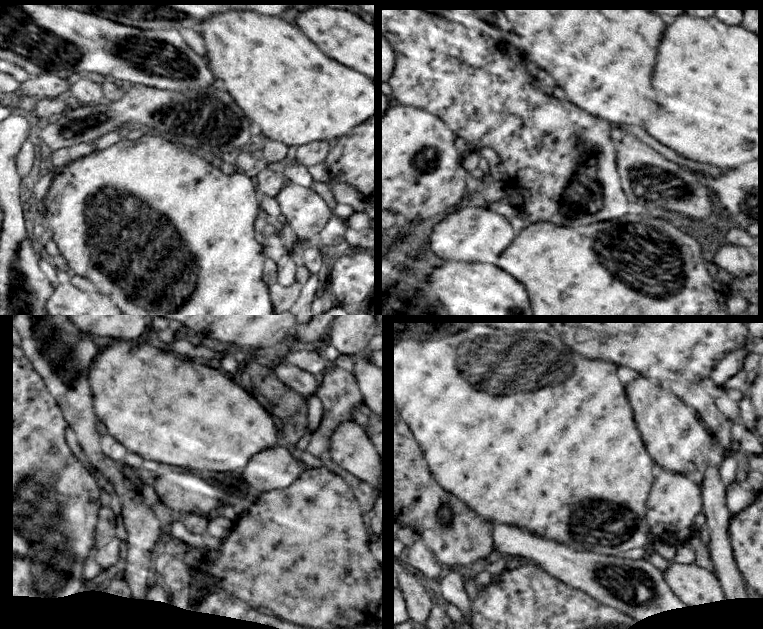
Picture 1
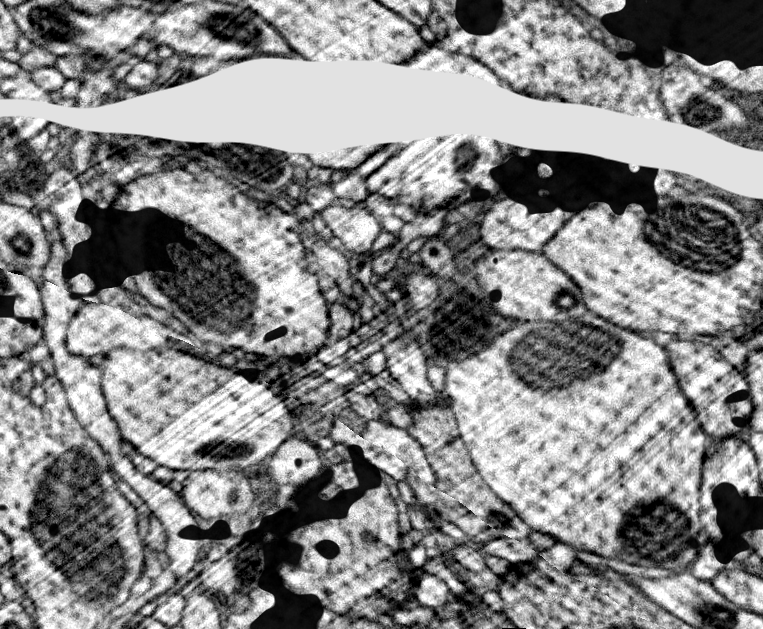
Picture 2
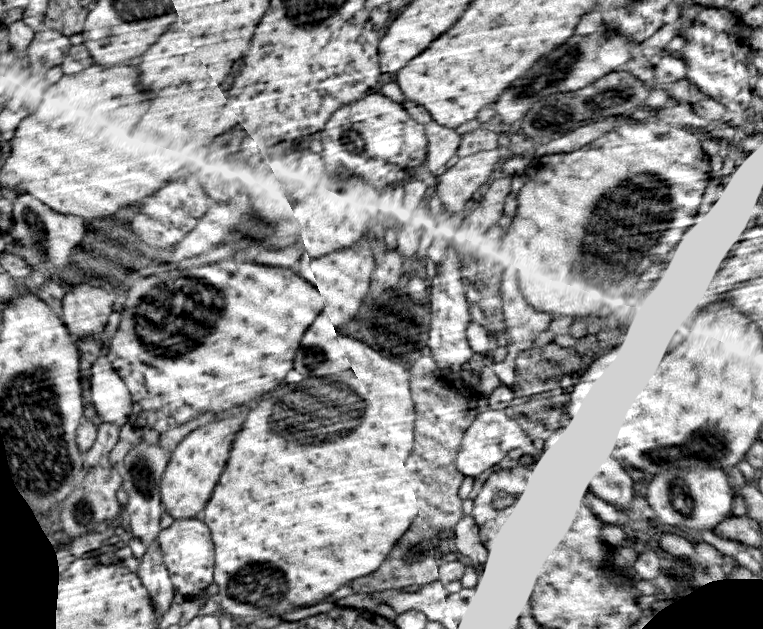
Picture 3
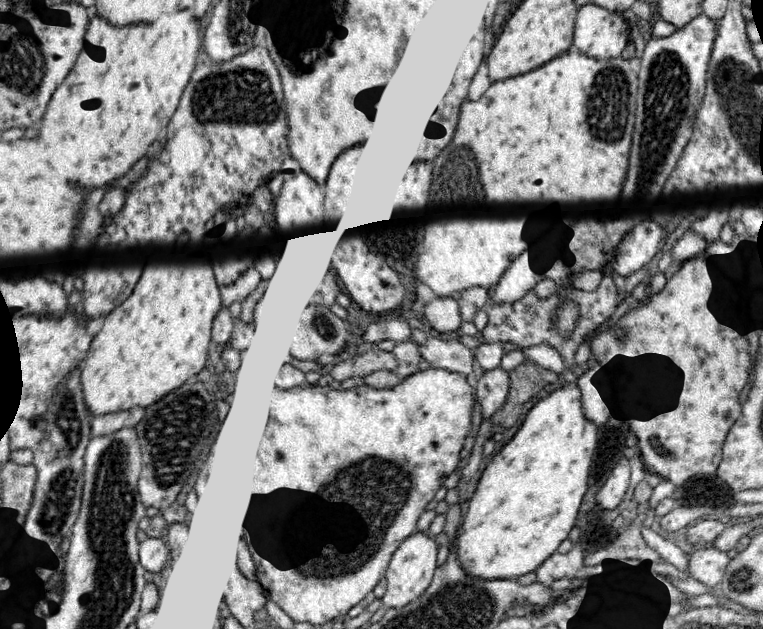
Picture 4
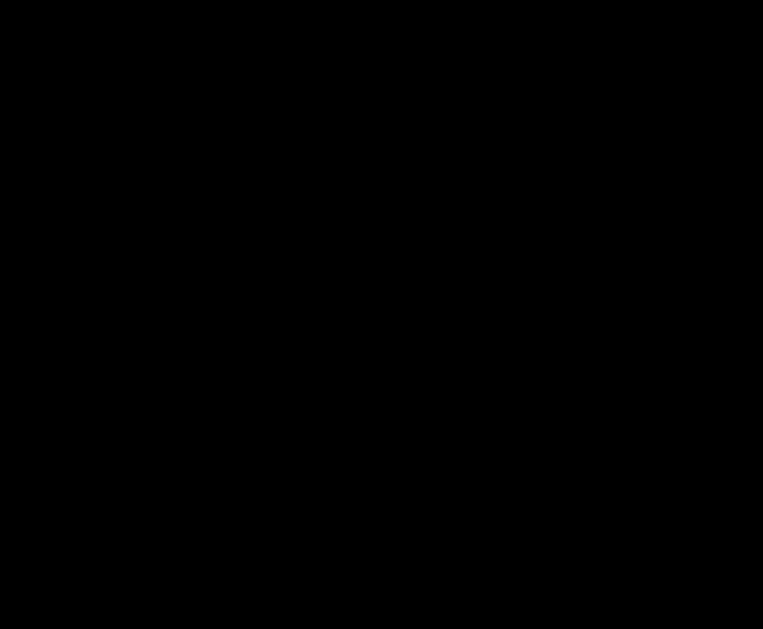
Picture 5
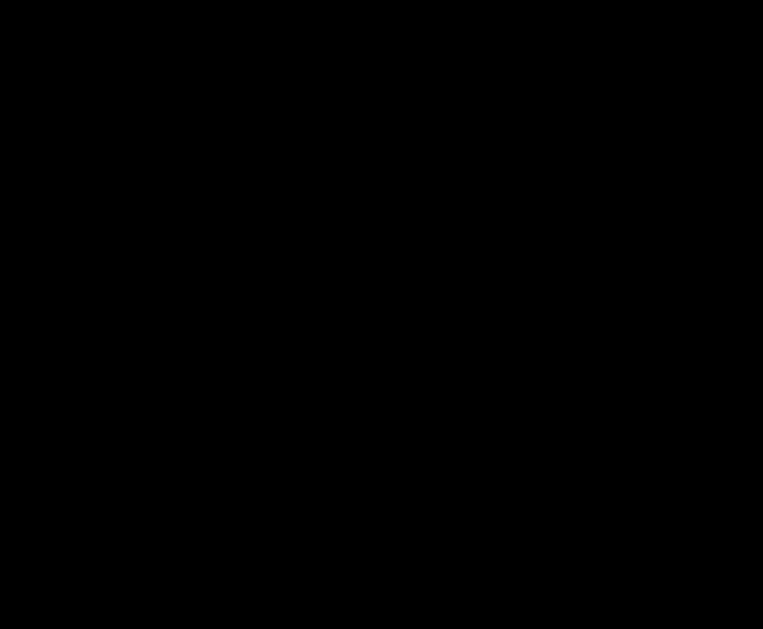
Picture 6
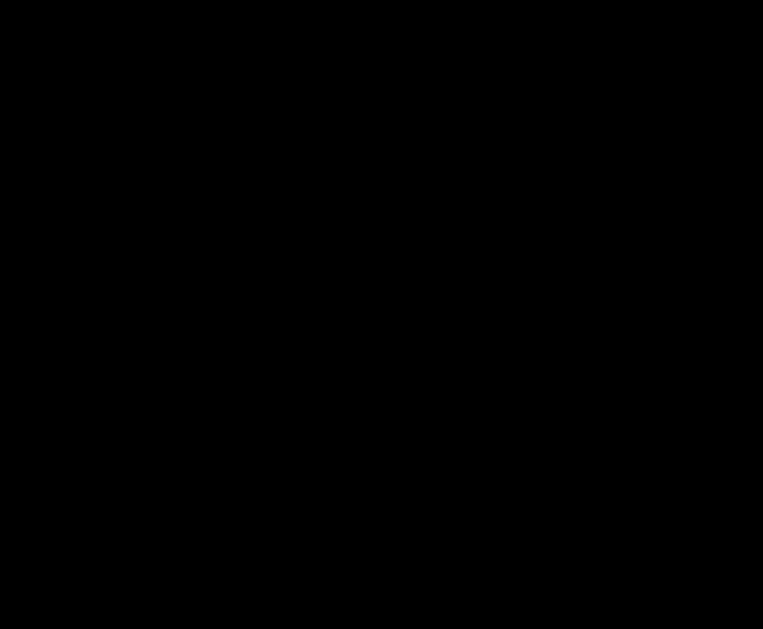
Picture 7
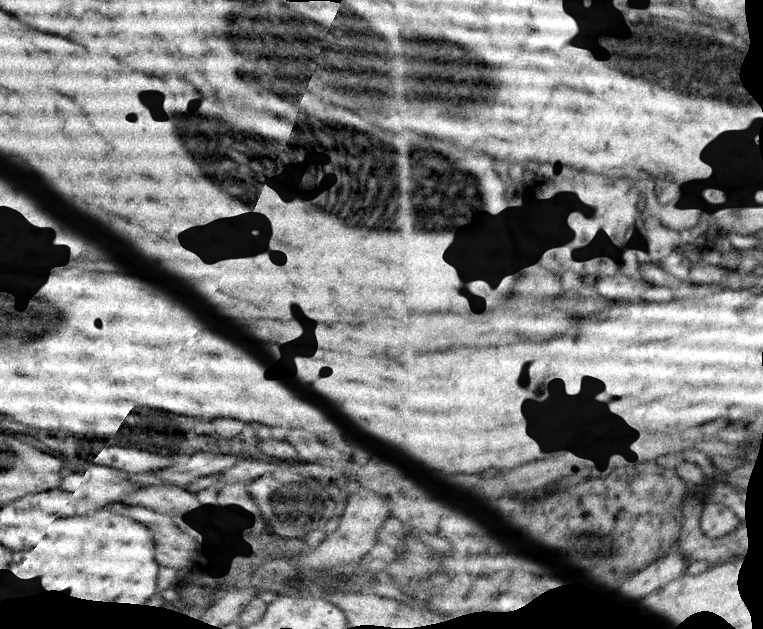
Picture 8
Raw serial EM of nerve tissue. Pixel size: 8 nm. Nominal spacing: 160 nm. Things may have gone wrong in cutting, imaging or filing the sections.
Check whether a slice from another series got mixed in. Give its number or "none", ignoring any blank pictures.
8

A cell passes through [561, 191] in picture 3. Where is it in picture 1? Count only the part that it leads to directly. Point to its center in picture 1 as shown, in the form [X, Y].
[191, 263]

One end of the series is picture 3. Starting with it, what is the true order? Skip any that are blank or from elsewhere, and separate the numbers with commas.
3, 2, 1, 4

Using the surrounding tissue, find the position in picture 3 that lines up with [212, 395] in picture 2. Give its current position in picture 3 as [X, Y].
[668, 394]

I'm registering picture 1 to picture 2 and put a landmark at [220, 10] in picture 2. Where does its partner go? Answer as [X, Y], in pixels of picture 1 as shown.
[169, 51]

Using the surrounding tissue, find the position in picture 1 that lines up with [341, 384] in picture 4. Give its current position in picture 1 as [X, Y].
[264, 237]

